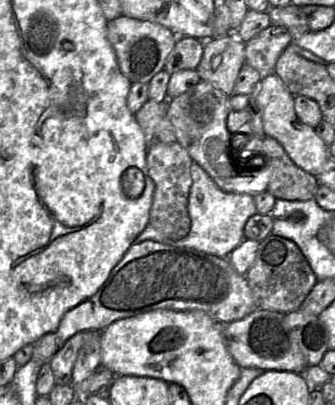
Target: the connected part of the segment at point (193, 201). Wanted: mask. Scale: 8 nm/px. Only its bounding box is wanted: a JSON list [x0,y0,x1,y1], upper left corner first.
[134,162,257,258]

